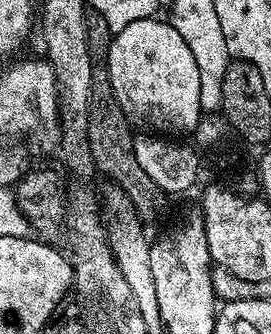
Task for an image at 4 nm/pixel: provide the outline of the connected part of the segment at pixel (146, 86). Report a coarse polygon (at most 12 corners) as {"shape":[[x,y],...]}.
{"shape":[[155,16],[113,36],[112,90],[129,110],[192,131],[198,63]]}

